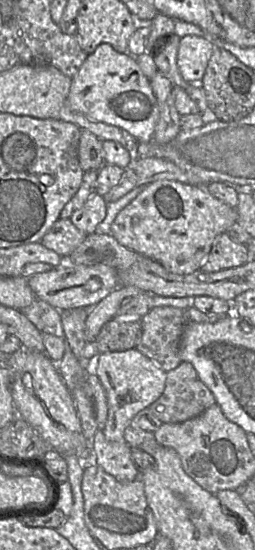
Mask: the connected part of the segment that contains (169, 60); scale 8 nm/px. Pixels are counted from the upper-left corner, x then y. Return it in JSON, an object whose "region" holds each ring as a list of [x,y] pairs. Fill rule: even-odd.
{"region":[[[175,34],[161,39],[152,55],[158,71],[168,77],[174,86],[186,88],[187,83],[181,76],[177,66],[177,53],[181,38]]]}

